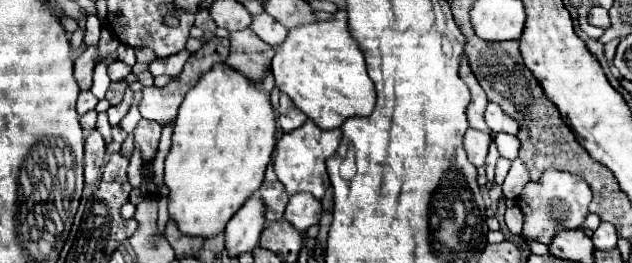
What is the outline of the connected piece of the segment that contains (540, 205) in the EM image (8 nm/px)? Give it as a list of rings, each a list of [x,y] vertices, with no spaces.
[[[547,170],[539,182],[529,182],[525,186],[523,196],[517,200],[519,208],[525,214],[523,234],[527,238],[539,240],[547,244],[555,232],[565,228],[581,228],[585,216],[589,214],[589,202],[591,202],[591,190],[589,184],[571,172],[559,172],[559,170]]]

